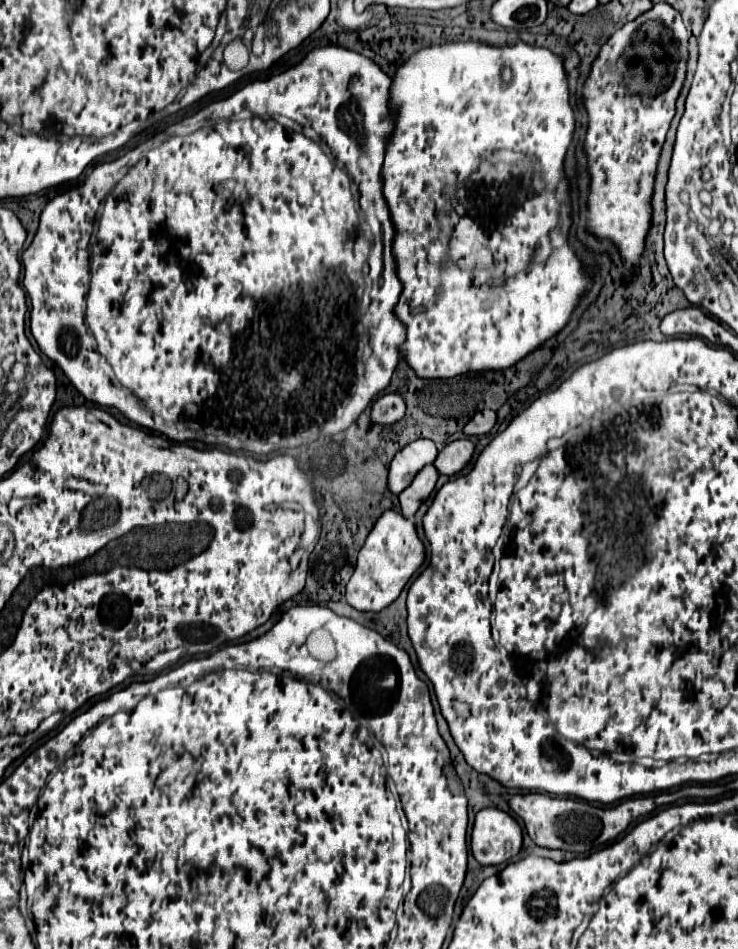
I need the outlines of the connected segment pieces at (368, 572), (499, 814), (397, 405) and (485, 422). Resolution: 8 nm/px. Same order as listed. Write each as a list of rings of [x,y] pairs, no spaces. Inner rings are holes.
[[[385,511],[375,521],[371,533],[365,539],[365,545],[357,555],[355,571],[347,583],[347,593],[345,593],[347,603],[359,611],[381,611],[399,597],[401,589],[419,569],[423,559],[425,559],[425,549],[415,533],[413,521],[405,519],[397,511]]]
[[[481,809],[475,815],[471,853],[481,865],[499,865],[521,849],[523,833],[517,821],[501,809]]]
[[[387,393],[387,395],[379,397],[371,409],[371,419],[373,419],[373,423],[379,423],[379,425],[395,423],[403,415],[405,415],[405,401],[397,393]]]
[[[485,409],[485,411],[479,411],[465,427],[463,427],[463,433],[465,435],[483,435],[487,431],[491,431],[491,427],[495,425],[495,411],[491,409]]]

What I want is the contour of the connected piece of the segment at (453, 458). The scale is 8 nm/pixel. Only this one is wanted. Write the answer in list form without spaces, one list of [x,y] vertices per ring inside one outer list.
[[[469,439],[451,441],[449,445],[445,445],[439,451],[439,455],[433,461],[433,465],[443,475],[455,475],[469,463],[469,459],[473,455],[473,449],[475,449],[475,445]]]

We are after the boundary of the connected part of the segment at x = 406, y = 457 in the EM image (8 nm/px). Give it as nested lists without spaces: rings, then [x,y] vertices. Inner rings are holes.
[[[417,439],[405,445],[401,451],[397,451],[389,465],[389,477],[387,477],[389,491],[393,495],[399,495],[417,475],[417,471],[435,459],[437,451],[439,451],[437,445],[429,439]]]

